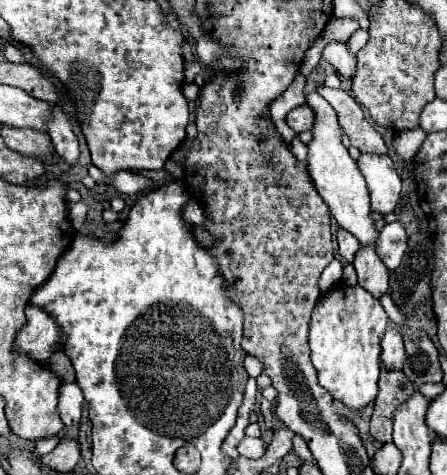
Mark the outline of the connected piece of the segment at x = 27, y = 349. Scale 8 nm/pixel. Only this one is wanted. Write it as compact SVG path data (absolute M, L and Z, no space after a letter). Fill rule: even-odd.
M26 306L26 326L18 330L14 346L14 352L26 354L38 362L46 362L52 352L60 350L58 324L44 314L42 308Z

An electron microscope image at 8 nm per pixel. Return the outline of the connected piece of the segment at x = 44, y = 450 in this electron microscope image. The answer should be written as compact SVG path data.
M58 436L38 440L38 442L36 442L36 454L38 454L38 456L46 456L46 454L50 454L50 452L56 448L56 444L59 442L60 438L58 438Z

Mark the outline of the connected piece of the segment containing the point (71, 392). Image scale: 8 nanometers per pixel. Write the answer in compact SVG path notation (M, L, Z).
M76 382L72 384L62 384L60 386L60 396L58 396L58 414L66 426L78 424L82 416L82 390L78 388Z

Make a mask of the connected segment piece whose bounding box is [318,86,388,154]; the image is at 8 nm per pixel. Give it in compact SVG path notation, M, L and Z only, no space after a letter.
M320 86L318 94L322 94L332 104L332 108L338 112L340 126L348 134L352 146L356 146L360 152L388 154L388 148L380 132L376 132L376 128L366 120L362 106L348 92Z

